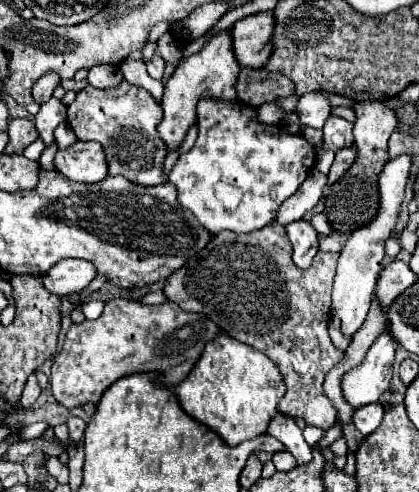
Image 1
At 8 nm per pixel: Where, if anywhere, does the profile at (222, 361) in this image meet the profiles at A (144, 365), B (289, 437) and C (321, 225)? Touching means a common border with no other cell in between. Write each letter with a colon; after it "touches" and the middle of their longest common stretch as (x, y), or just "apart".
A: touches (196, 361)
B: touches (270, 423)
C: apart

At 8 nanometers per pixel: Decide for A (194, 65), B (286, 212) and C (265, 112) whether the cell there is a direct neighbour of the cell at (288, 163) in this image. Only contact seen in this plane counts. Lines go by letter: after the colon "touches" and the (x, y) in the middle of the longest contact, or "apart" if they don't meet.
A: touches (213, 99)
B: touches (292, 194)
C: touches (262, 123)

